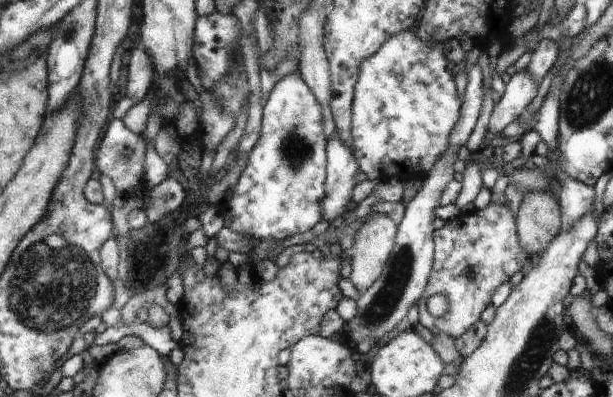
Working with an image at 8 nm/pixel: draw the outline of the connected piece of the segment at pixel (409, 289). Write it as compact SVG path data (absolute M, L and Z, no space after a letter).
M477 62L467 71L467 88L465 89L464 107L461 111L461 119L453 127L452 139L449 139L448 149L441 155L440 161L433 167L432 171L423 179L423 185L415 197L405 205L403 220L399 223L399 233L396 234L395 249L384 267L383 273L377 278L371 287L368 287L358 297L357 314L347 322L350 329L350 338L357 343L365 340L373 340L378 343L387 333L399 329L399 321L405 317L407 307L413 301L419 301L425 293L429 278L433 271L433 260L435 258L435 208L440 206L441 195L447 185L453 181L454 167L457 161L457 153L461 147L467 145L467 139L473 133L475 123L479 119L481 104L483 103L483 74L481 65Z

